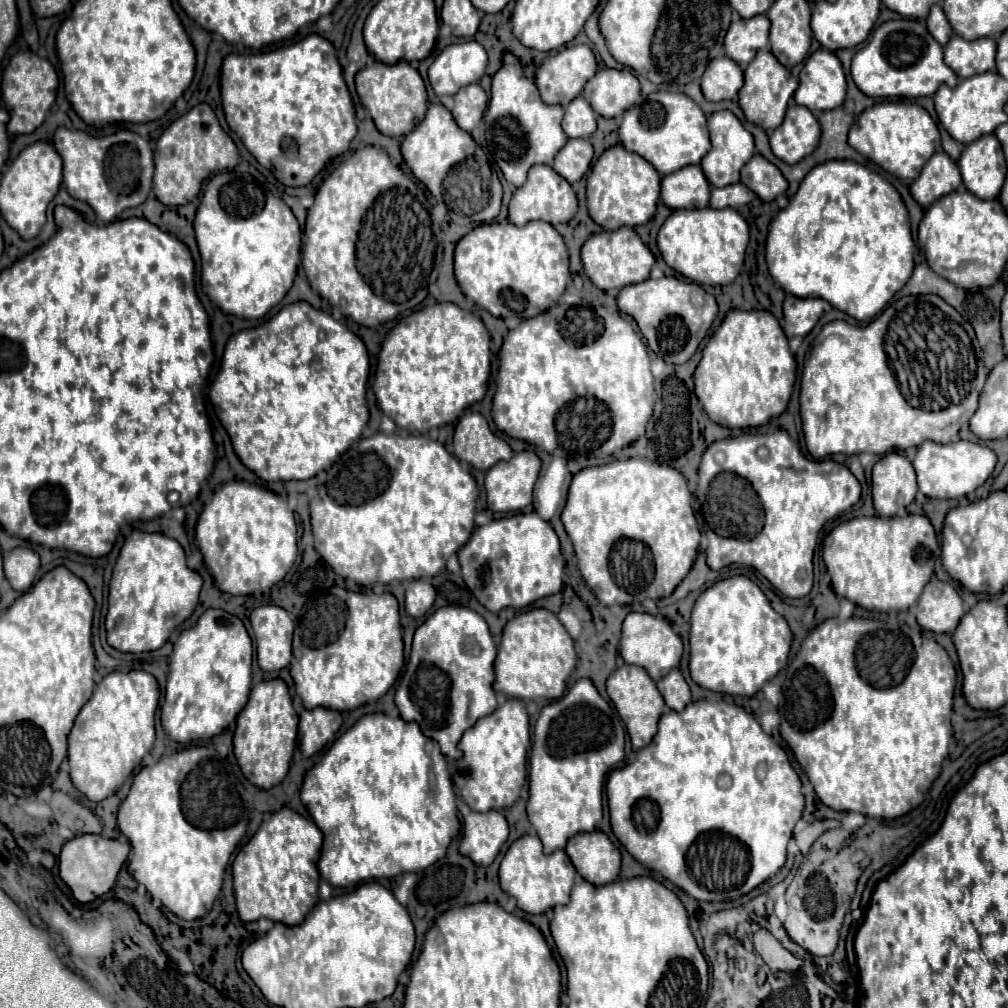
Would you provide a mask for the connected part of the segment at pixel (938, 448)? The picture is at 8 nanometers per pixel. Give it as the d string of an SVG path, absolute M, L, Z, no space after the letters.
M967 440L951 442L951 444L937 444L937 442L923 442L917 450L913 460L917 482L921 484L921 492L929 498L959 498L969 492L975 492L993 472L997 464L997 456L991 448Z

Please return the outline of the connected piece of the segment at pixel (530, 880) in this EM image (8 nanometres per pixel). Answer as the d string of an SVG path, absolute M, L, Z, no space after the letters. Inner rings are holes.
M523 836L509 846L505 858L501 860L499 882L507 894L517 898L517 906L521 910L531 914L543 914L545 910L557 904L569 902L575 874L577 872L563 850L557 850L551 856L545 856L541 850L541 840L537 836Z

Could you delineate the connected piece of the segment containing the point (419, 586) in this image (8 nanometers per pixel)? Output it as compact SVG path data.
M413 580L405 592L405 610L409 612L409 616L421 618L431 610L435 596L437 596L437 592L431 582Z

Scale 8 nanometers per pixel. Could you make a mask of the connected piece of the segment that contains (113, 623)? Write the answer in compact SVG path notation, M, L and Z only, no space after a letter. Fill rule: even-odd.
M133 530L125 540L109 584L109 610L105 618L107 642L119 652L149 652L161 648L199 602L203 578L187 568L185 550L173 538Z

